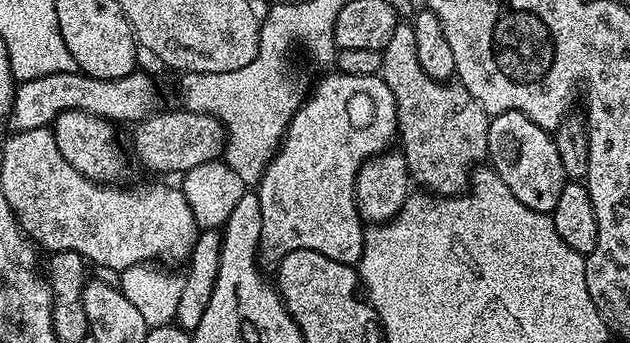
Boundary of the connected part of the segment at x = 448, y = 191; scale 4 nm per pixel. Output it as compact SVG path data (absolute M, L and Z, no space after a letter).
M398 24L394 28L394 36L390 36L390 44L386 44L380 56L380 72L379 77L384 79L386 88L390 88L390 92L394 92L394 100L396 101L396 128L398 131L398 146L404 155L406 164L408 165L408 177L413 183L416 182L417 187L427 188L436 196L451 196L454 194L463 194L470 185L472 171L477 169L478 164L483 163L488 158L488 124L490 115L482 108L482 104L478 104L478 100L474 100L474 96L470 96L470 92L466 92L466 88L460 85L459 81L449 80L447 82L439 82L430 76L426 76L426 72L422 72L422 68L418 64L418 48L414 48L414 32L411 25Z

